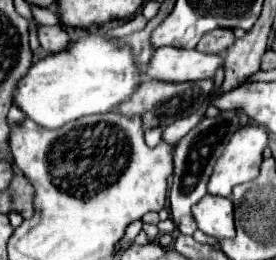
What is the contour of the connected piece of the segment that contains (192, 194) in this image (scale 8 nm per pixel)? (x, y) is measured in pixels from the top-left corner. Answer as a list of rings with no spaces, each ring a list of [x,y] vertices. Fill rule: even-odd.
[[[224,111],[220,117],[214,119],[204,119],[200,121],[184,139],[180,139],[176,153],[174,153],[174,179],[172,179],[172,189],[170,189],[170,211],[172,219],[182,235],[194,235],[196,221],[192,219],[190,207],[200,201],[206,195],[206,183],[212,175],[212,167],[216,159],[222,155],[224,147],[228,145],[228,139],[236,133],[238,129],[238,113],[236,111]]]

